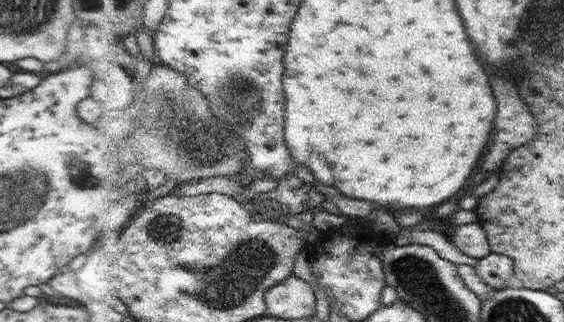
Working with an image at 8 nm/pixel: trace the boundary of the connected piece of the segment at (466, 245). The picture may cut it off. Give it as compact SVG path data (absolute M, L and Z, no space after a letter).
M480 222L458 226L454 235L454 244L463 253L477 259L494 252L488 232Z

